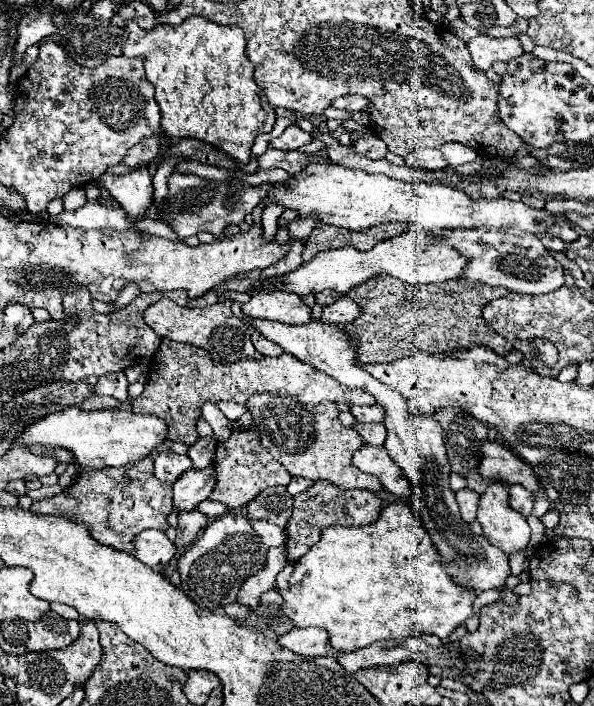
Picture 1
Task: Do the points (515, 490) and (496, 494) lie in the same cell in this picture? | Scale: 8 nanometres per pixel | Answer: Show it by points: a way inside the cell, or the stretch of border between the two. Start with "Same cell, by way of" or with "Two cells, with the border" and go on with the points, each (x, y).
Two cells, with the border (509, 484), (510, 507), (512, 507), (514, 511), (520, 513), (520, 515), (523, 515), (525, 518), (527, 518)

